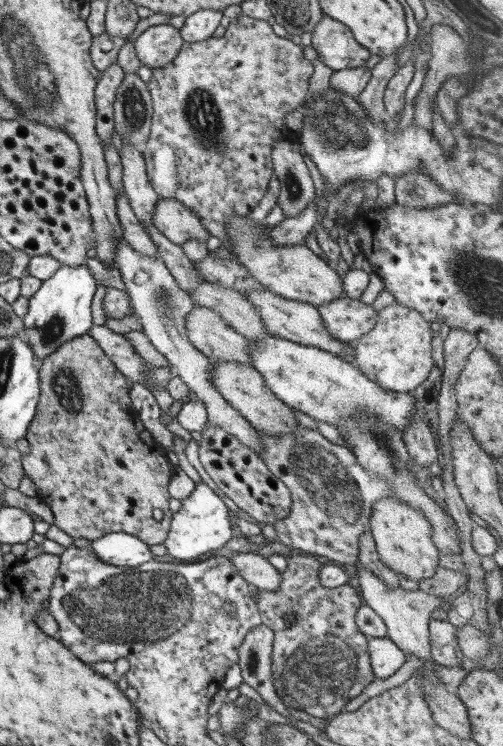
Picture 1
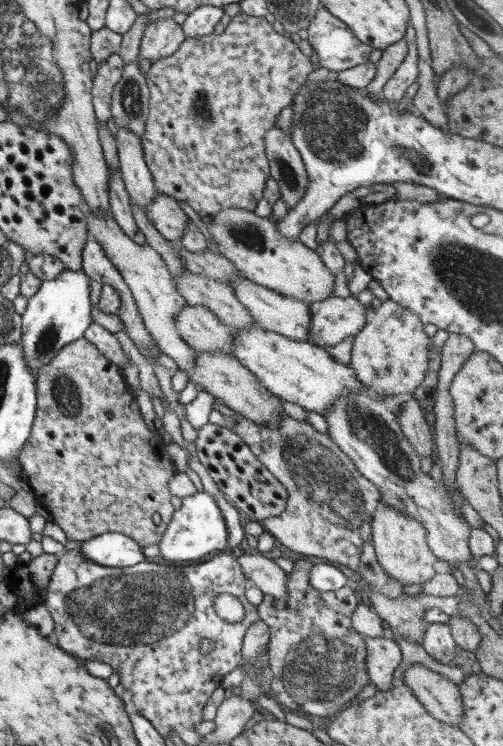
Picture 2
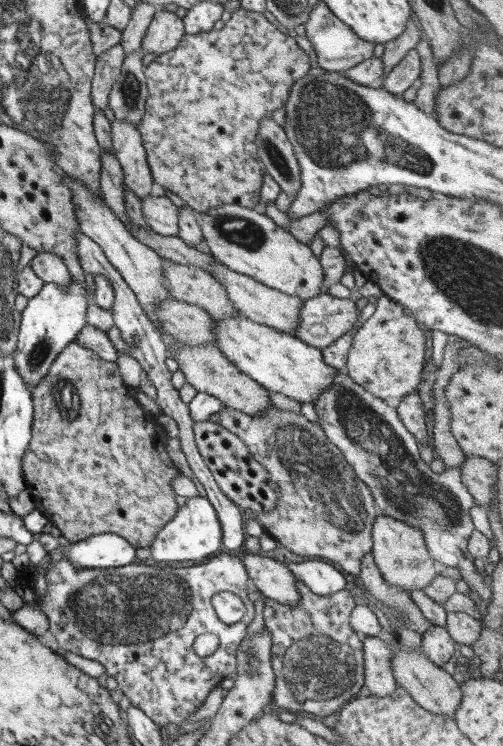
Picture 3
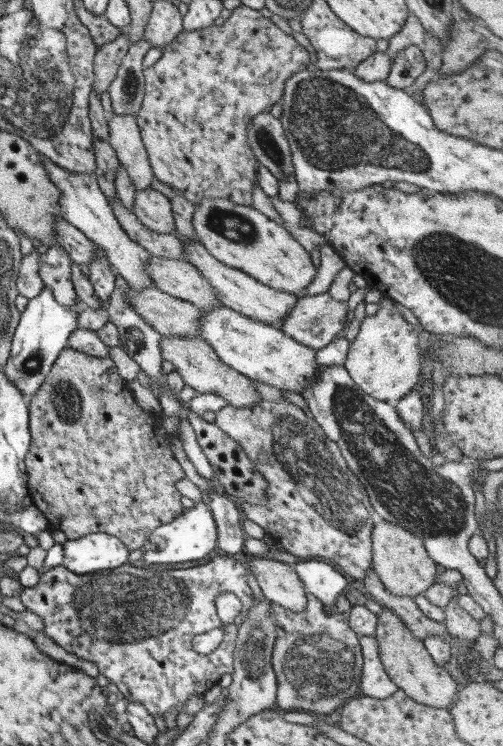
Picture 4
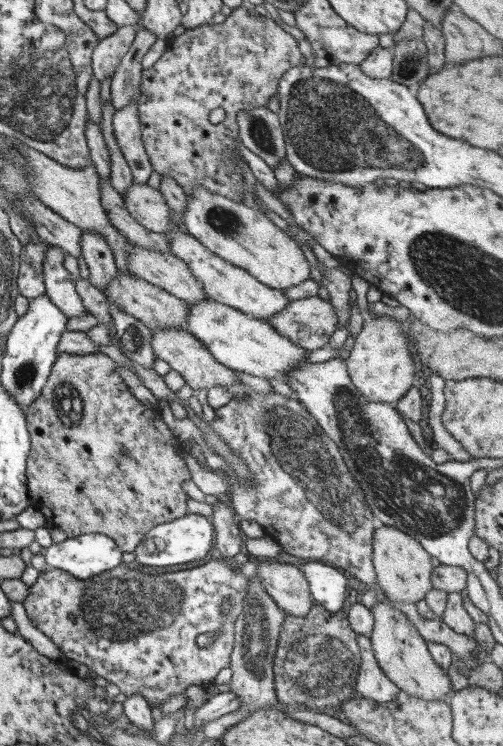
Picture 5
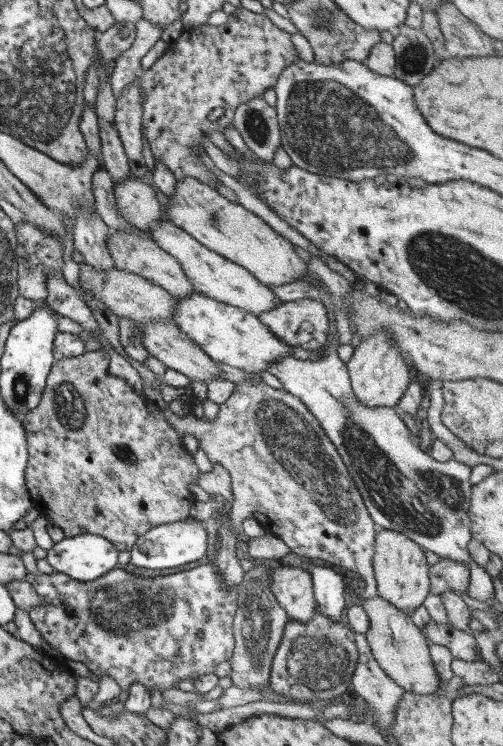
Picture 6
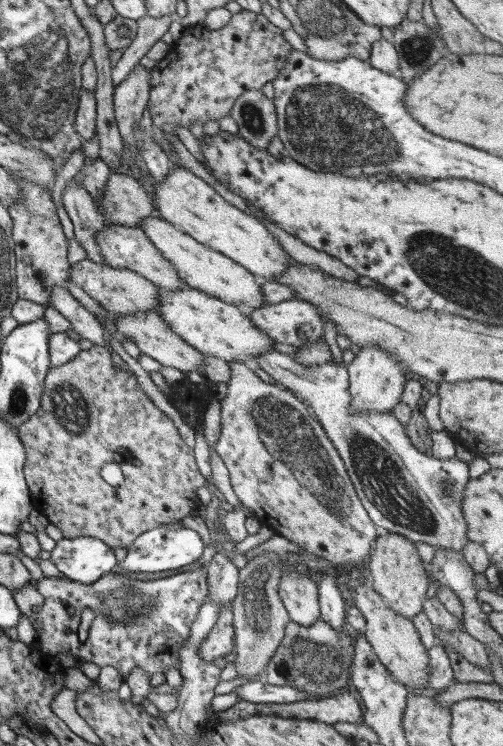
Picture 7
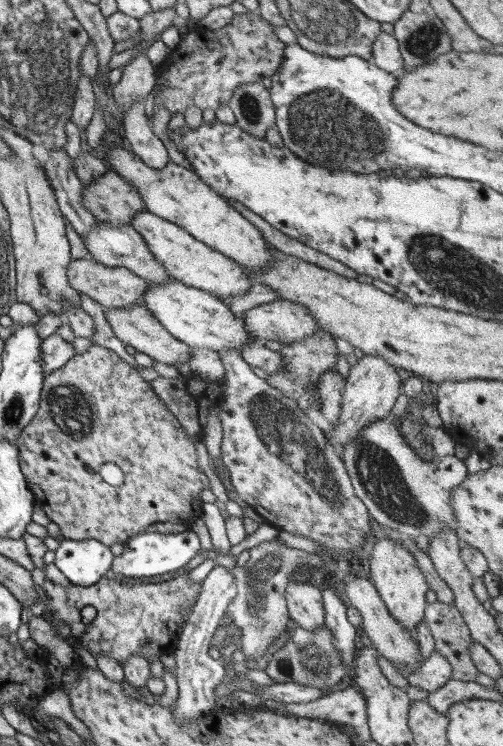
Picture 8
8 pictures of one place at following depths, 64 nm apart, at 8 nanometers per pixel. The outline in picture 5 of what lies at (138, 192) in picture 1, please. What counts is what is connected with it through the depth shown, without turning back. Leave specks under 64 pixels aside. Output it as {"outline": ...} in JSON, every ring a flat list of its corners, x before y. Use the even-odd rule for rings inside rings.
{"outline":[[136,102,114,110,111,126,113,137,129,165,133,184,145,184,152,169,140,139,139,126]]}

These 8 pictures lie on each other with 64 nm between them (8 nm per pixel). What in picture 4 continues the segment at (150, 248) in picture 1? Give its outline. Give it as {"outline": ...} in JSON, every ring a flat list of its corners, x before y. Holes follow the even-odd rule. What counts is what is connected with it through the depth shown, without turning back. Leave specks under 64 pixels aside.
{"outline":[[91,137,93,140,93,156,95,158,94,174,97,178,99,191,109,201,113,201,113,197,117,197,113,187,115,172,119,165,115,151,111,148,108,141,99,139,99,137]]}

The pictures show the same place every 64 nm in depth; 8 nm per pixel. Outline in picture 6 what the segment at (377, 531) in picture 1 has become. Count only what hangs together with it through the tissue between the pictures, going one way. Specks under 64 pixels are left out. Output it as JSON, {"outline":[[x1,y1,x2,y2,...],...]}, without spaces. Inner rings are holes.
{"outline":[[384,529,377,532,374,537,371,569,375,576,377,595,397,610,410,614,429,594,429,566,426,564,423,550,399,532]]}

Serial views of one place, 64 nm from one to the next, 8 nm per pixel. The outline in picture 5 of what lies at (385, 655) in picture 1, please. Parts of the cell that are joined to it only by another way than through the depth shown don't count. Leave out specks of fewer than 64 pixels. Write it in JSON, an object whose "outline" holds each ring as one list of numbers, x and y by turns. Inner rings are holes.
{"outline":[[356,635,356,644,360,664,355,679,355,695,375,700,377,704,391,702,399,690,379,669,372,654,369,638,365,635]]}

